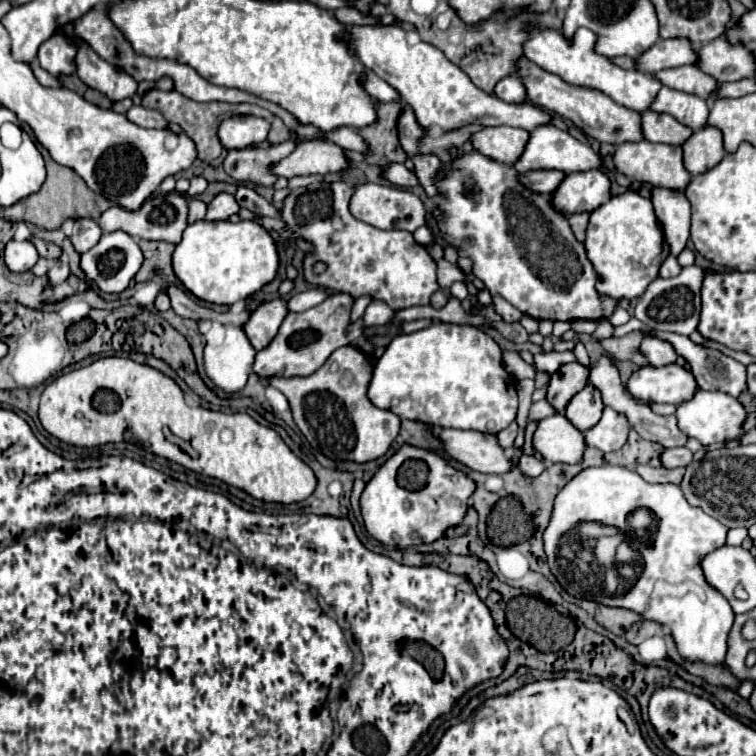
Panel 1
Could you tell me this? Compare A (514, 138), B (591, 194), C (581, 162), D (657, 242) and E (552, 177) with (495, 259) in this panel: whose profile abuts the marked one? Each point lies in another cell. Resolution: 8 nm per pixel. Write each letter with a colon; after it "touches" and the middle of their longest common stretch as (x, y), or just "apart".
A: touches (490, 159)
B: touches (554, 208)
C: touches (515, 170)
D: touches (596, 275)
E: touches (531, 190)

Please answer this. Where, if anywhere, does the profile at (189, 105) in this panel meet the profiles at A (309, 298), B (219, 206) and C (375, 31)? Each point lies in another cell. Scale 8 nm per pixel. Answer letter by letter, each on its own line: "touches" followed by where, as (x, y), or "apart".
A: apart
B: apart
C: apart

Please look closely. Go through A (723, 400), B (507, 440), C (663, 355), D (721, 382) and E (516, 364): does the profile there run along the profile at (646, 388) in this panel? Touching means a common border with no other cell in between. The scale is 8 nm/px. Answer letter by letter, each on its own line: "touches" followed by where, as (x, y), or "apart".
A: touches (686, 400)
B: apart
C: touches (661, 366)
D: touches (693, 377)
E: apart

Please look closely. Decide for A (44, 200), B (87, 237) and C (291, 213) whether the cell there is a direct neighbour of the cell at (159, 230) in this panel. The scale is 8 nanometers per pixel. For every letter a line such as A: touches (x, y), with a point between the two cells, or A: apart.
A: touches (102, 213)
B: touches (99, 226)
C: apart

